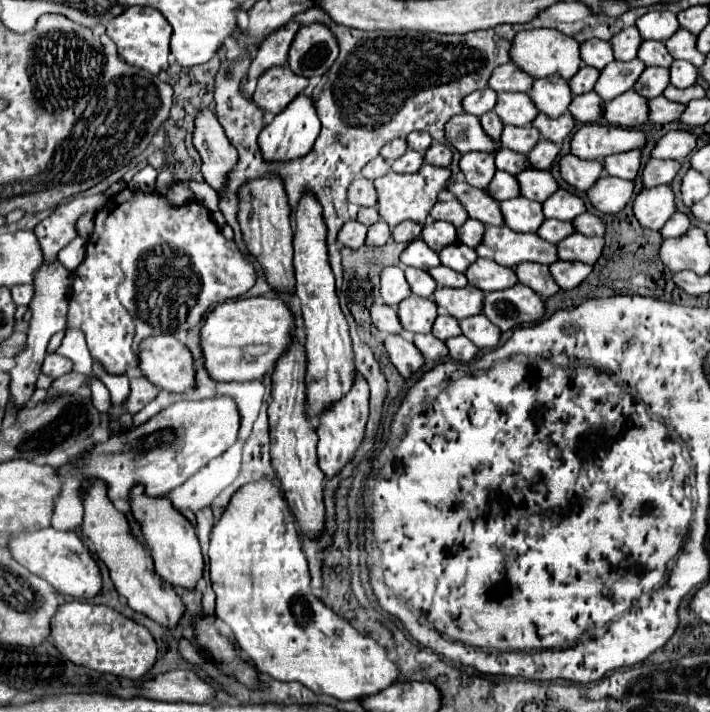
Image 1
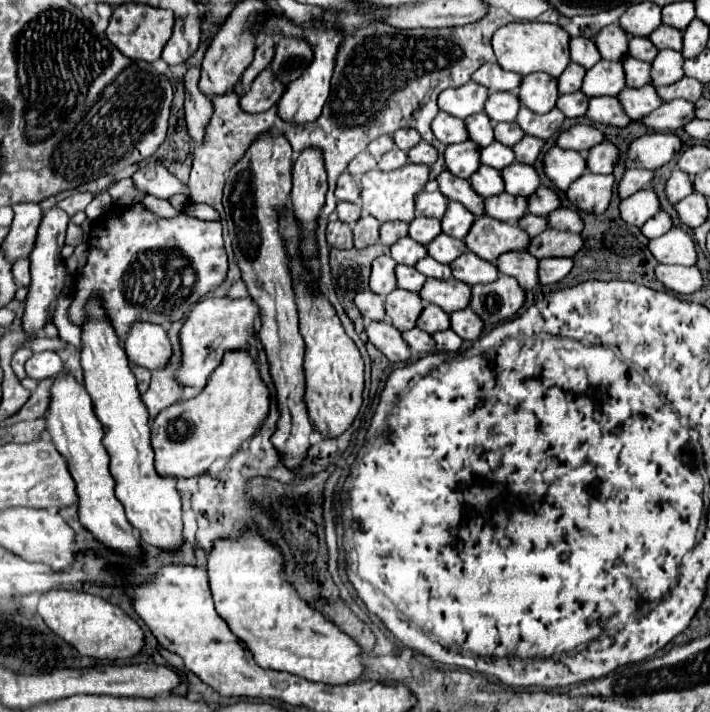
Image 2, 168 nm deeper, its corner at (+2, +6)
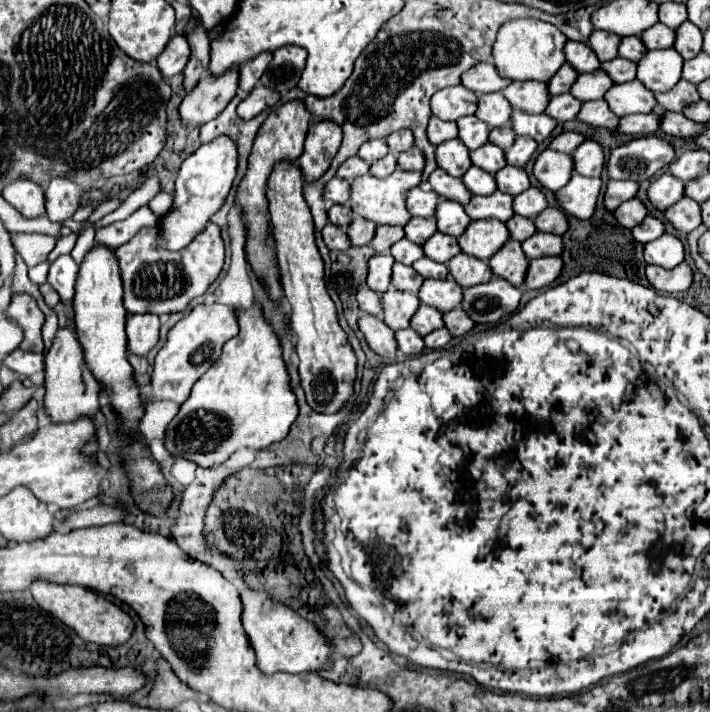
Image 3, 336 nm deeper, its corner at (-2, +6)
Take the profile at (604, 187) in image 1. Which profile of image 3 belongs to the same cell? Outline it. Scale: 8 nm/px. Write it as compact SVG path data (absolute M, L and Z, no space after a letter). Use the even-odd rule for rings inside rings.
M574 174L570 182L556 192L556 200L568 216L576 216L580 220L588 220L594 214L598 194L600 194L600 178L586 178Z

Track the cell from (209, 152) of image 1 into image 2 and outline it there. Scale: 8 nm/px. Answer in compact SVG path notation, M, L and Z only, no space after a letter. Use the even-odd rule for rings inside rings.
M190 68L184 76L184 86L186 86L186 102L184 102L184 110L186 110L186 124L188 124L188 134L192 136L192 140L196 144L202 144L202 136L206 136L206 124L212 118L214 106L212 100L206 98L206 94L198 88L198 80L200 80L200 70L198 68Z

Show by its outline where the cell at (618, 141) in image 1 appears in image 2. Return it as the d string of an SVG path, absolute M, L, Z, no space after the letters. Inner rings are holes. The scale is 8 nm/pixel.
M576 124L558 136L558 146L586 154L594 144L600 144L602 140L606 140L606 136L598 128L590 124Z

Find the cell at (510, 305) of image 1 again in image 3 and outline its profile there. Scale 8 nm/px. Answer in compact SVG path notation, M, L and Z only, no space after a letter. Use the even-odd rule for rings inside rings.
M496 276L486 284L466 288L460 306L474 322L494 324L504 320L518 308L520 296L520 288Z

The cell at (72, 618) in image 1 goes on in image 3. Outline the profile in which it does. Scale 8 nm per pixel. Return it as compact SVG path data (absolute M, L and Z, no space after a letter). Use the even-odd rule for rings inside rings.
M34 580L34 584L30 586L30 592L34 596L34 600L52 616L60 618L64 624L68 624L70 628L74 628L78 632L78 636L86 642L94 642L94 644L102 644L102 646L118 646L124 644L132 632L134 632L134 622L132 618L114 602L106 600L102 594L90 590L90 588L82 588L82 586L60 586L60 584L50 584L44 580Z

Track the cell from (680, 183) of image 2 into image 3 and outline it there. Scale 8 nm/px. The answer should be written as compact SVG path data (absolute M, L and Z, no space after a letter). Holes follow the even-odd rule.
M670 172L656 178L648 188L648 200L654 208L664 210L684 196L684 182L674 178Z

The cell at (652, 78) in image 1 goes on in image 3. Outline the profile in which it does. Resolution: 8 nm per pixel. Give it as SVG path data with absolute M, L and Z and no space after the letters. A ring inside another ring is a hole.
M620 56L614 60L608 60L606 64L600 64L600 68L604 72L608 72L608 76L618 84L630 82L636 78L636 62L630 62L630 60L620 58Z

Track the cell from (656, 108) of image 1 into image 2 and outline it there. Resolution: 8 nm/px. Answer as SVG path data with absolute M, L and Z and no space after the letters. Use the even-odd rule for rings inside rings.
M644 86L644 88L624 88L618 94L624 112L632 118L632 120L642 120L644 116L648 116L650 112L658 110L662 106L662 98L656 94L656 90L652 86Z

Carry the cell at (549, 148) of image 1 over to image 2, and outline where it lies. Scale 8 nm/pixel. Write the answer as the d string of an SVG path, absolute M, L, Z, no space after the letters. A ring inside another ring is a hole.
M524 136L520 140L520 144L514 146L516 160L524 162L524 164L534 164L536 160L532 160L532 158L538 158L542 146L544 146L544 140L538 140L536 136Z

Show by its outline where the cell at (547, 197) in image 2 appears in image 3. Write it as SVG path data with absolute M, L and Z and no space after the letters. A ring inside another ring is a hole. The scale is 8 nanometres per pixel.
M528 188L526 192L522 192L514 198L514 214L520 214L526 218L538 216L546 206L548 206L548 202L538 188Z

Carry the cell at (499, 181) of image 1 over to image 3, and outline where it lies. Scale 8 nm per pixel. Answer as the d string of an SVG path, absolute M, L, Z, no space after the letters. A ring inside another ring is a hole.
M470 166L468 172L462 176L464 186L470 190L470 194L492 194L496 192L496 180L492 174L484 172L478 166Z

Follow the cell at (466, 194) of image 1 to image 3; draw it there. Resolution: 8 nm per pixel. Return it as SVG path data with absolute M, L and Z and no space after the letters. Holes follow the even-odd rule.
M436 168L430 178L428 178L432 190L440 196L440 198L446 198L446 200L454 200L454 202L460 202L462 206L466 206L472 198L472 194L466 190L464 182L460 178L452 178L450 174L446 174L444 170Z

